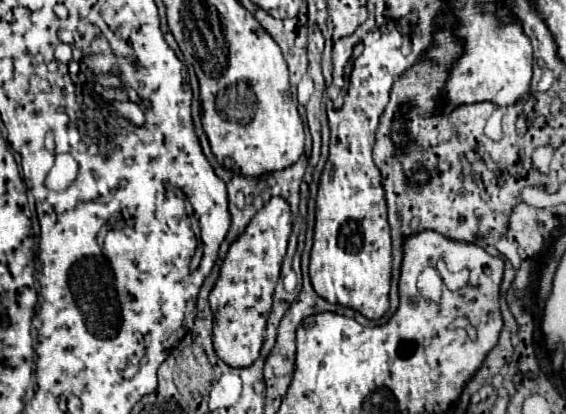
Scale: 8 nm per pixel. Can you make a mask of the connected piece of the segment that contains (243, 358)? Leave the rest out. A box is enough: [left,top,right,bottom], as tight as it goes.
[209,198,293,366]

